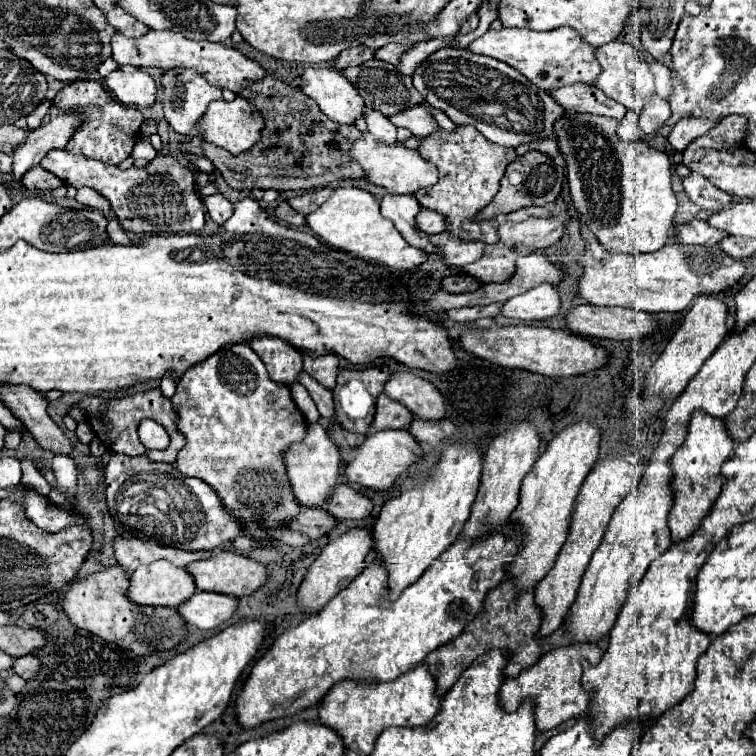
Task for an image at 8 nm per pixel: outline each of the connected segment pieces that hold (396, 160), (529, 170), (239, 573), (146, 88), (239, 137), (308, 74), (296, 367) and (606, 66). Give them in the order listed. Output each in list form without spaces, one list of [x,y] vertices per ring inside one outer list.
[[[363,132],[363,136],[351,144],[349,156],[357,164],[361,164],[369,182],[385,186],[393,194],[413,194],[415,188],[423,188],[423,186],[437,182],[437,168],[433,168],[433,164],[421,160],[421,156],[415,150],[407,150],[399,142],[391,144],[391,146],[373,144],[373,136],[369,136],[367,132]]]
[[[529,150],[515,162],[507,166],[507,172],[501,180],[501,190],[495,194],[495,198],[475,216],[479,222],[491,220],[497,214],[509,214],[525,206],[547,206],[549,202],[557,200],[563,188],[563,172],[553,164],[553,160],[537,150]]]
[[[219,552],[211,558],[187,564],[185,570],[195,578],[199,590],[249,596],[253,594],[267,576],[263,564],[249,560],[235,552]]]
[[[111,72],[103,78],[103,86],[123,104],[151,106],[155,102],[157,86],[147,72]]]
[[[237,96],[233,102],[227,102],[227,100],[211,102],[207,112],[199,120],[199,124],[195,124],[195,126],[201,130],[199,138],[203,144],[213,142],[215,146],[219,146],[231,154],[241,154],[259,140],[263,122],[261,122],[261,114],[255,108],[251,108],[251,104],[245,102],[241,96]]]
[[[305,68],[301,82],[301,92],[315,100],[331,120],[353,124],[363,114],[363,98],[341,72],[331,68]]]
[[[255,336],[249,340],[249,346],[263,360],[269,376],[279,384],[295,382],[297,372],[303,370],[301,352],[277,336]]]
[[[613,40],[605,46],[599,46],[595,50],[595,58],[601,64],[601,74],[593,86],[603,90],[607,96],[611,96],[613,100],[623,104],[625,108],[639,114],[645,104],[645,98],[655,93],[654,76],[649,72],[649,66],[643,62],[643,58],[629,44],[619,42],[619,40]]]

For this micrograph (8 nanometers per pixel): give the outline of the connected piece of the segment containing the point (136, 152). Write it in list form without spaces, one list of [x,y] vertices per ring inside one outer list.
[[[139,138],[139,140],[137,140],[137,144],[133,146],[133,152],[131,152],[131,158],[133,158],[133,160],[135,160],[135,158],[153,160],[155,156],[157,156],[157,152],[155,152],[155,148],[151,146],[149,138]]]

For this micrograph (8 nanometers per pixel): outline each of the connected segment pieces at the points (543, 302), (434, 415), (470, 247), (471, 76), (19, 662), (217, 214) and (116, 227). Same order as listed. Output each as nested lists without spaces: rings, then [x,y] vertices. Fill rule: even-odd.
[[[537,284],[527,292],[509,298],[503,304],[501,314],[513,320],[523,320],[523,322],[545,320],[559,312],[559,304],[561,304],[559,294],[551,284]]]
[[[407,370],[391,374],[385,384],[385,394],[401,402],[405,408],[421,416],[423,420],[439,420],[445,416],[445,402],[439,390],[431,382]]]
[[[431,236],[429,242],[441,252],[443,264],[447,266],[465,266],[483,256],[483,246],[481,242],[461,242],[453,240],[453,236]]]
[[[437,50],[413,74],[413,84],[427,104],[443,110],[455,124],[469,124],[487,140],[511,148],[521,142],[535,142],[551,136],[553,120],[563,112],[545,90],[537,88],[515,68],[495,58],[471,54],[469,50]]]
[[[29,654],[29,656],[19,656],[19,658],[15,658],[13,672],[19,674],[21,678],[29,680],[29,678],[33,678],[33,676],[39,672],[39,660],[37,660],[33,654]]]
[[[211,194],[203,198],[203,204],[211,216],[213,222],[223,224],[225,220],[229,220],[229,216],[233,214],[233,204],[229,200],[225,200],[221,194]]]
[[[111,218],[109,226],[107,226],[107,232],[109,232],[109,238],[111,238],[113,244],[135,244],[135,240],[121,228],[117,218]]]

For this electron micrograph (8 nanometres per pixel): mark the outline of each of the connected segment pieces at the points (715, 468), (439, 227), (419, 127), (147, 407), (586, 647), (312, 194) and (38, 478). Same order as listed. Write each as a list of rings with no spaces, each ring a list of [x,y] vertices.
[[[693,412],[687,424],[685,442],[677,448],[673,460],[669,460],[673,470],[673,504],[667,516],[667,524],[673,540],[685,540],[699,526],[699,520],[703,520],[703,516],[709,512],[711,502],[719,496],[723,486],[721,466],[733,454],[733,446],[735,444],[729,436],[725,418],[715,418],[705,412]]]
[[[421,210],[415,216],[415,224],[417,224],[417,230],[425,234],[439,234],[445,230],[445,220],[441,220],[441,216],[437,216],[437,212],[433,210]]]
[[[413,106],[413,108],[407,108],[403,112],[397,112],[397,114],[389,116],[389,120],[397,128],[411,130],[413,136],[425,136],[425,134],[433,132],[433,128],[437,126],[435,118],[425,108],[421,108],[421,106]]]
[[[151,388],[145,392],[137,392],[133,396],[123,396],[123,398],[103,398],[103,396],[85,396],[83,402],[79,402],[81,408],[87,410],[87,418],[91,422],[93,432],[97,434],[97,438],[113,452],[123,452],[127,456],[141,456],[147,454],[147,448],[139,442],[137,438],[137,426],[143,418],[151,418],[159,424],[165,426],[165,430],[171,436],[171,444],[167,446],[167,450],[157,452],[157,462],[167,462],[173,464],[177,458],[177,452],[181,450],[181,446],[185,444],[183,434],[177,430],[177,412],[173,410],[173,404],[169,398],[165,398],[161,394],[161,388]]]
[[[583,642],[583,644],[569,644],[565,648],[557,648],[551,650],[547,654],[543,654],[539,658],[539,662],[535,662],[533,666],[525,668],[519,678],[507,678],[499,690],[499,698],[501,704],[505,706],[507,712],[515,710],[515,706],[523,700],[523,698],[533,698],[535,700],[535,718],[537,718],[537,726],[539,730],[549,730],[559,726],[561,722],[575,718],[575,716],[583,716],[589,710],[589,704],[593,700],[593,692],[585,690],[581,684],[583,668],[581,662],[583,660],[591,665],[596,665],[603,656],[603,648],[595,642]]]
[[[313,188],[313,190],[307,190],[301,196],[289,198],[287,202],[291,204],[291,208],[295,212],[309,214],[309,212],[313,212],[313,208],[317,208],[321,202],[325,202],[329,198],[329,192],[331,192],[331,188]]]
[[[23,460],[23,478],[21,478],[21,484],[37,488],[41,492],[49,492],[51,490],[51,486],[45,482],[43,474],[29,460]]]

